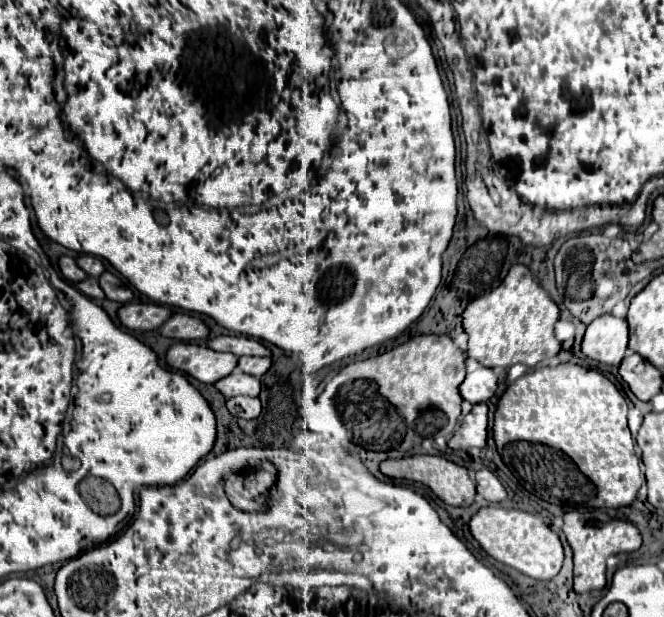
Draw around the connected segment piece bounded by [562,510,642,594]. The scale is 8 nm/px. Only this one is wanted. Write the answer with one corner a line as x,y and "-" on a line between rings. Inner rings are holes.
572,510
564,514
564,536
574,552
574,590
578,594
606,586
606,558
620,552
636,552
642,546
638,528
630,522
608,518
602,510

